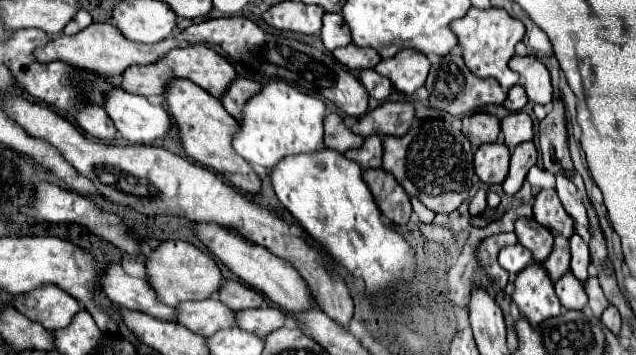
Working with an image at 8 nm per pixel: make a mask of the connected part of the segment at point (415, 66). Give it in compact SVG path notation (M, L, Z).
M406 49L390 59L380 61L374 67L374 71L388 77L398 91L412 95L416 89L420 89L426 83L430 61L420 51Z

